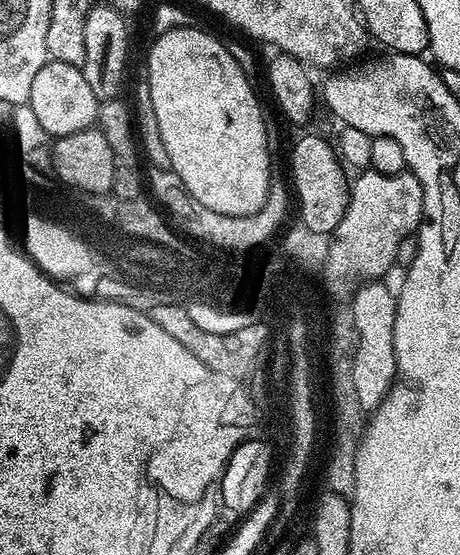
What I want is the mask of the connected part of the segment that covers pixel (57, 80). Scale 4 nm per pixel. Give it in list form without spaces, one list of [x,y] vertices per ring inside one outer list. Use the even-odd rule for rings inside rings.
[[[53,59],[38,70],[34,83],[30,85],[27,105],[33,108],[39,125],[52,138],[78,134],[78,130],[91,128],[98,120],[98,101],[94,90],[90,90],[90,82],[86,82],[83,67]]]

